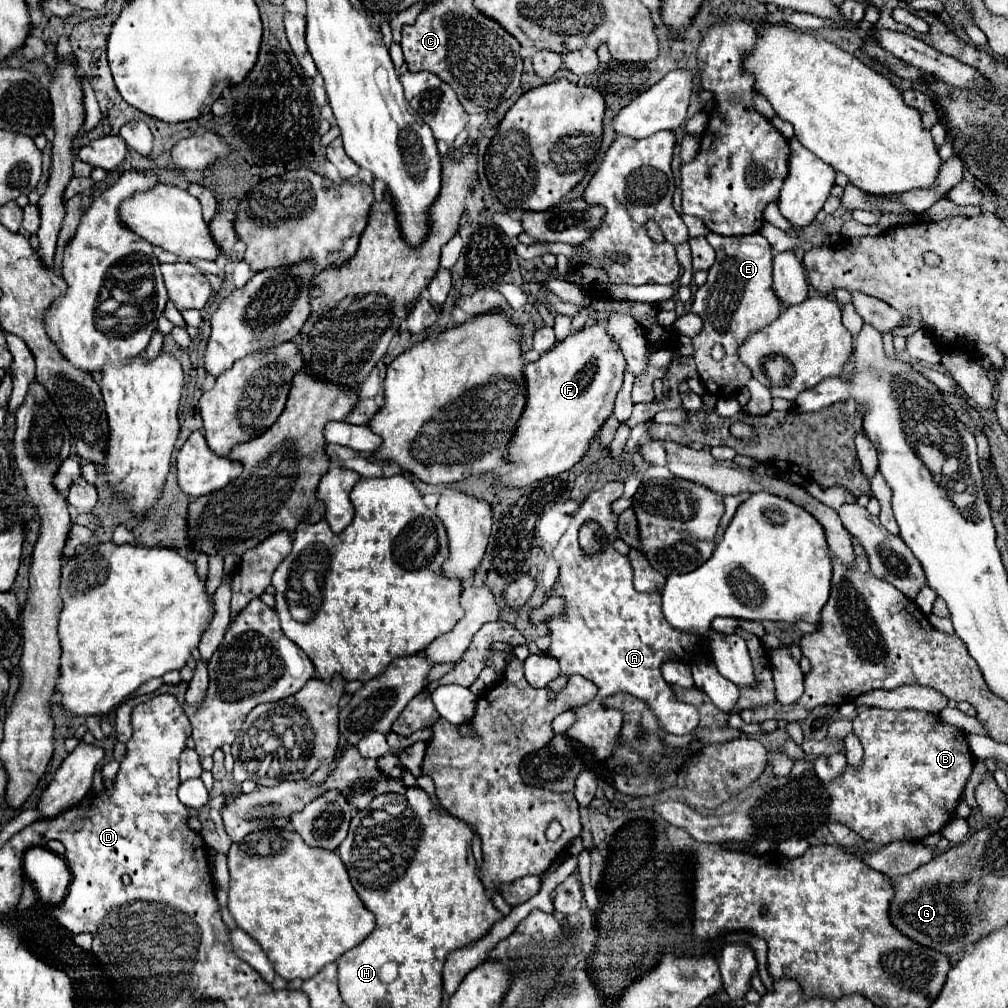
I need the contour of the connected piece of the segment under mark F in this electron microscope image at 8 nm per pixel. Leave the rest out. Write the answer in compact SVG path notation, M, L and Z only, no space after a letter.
M603 320L567 336L537 362L529 362L523 368L527 406L515 426L511 446L507 446L507 462L513 464L513 470L497 476L495 482L505 488L523 488L535 480L571 470L587 454L595 432L613 412L623 372L625 358L607 336Z

